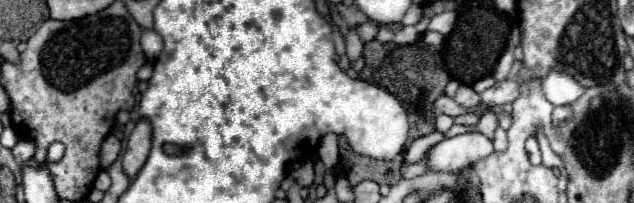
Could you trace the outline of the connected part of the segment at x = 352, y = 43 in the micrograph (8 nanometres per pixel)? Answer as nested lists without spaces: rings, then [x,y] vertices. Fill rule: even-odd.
[[[350,29],[350,33],[348,33],[348,37],[346,37],[346,55],[348,55],[348,59],[350,59],[350,67],[354,67],[354,61],[362,55],[362,41],[358,39],[358,35],[356,35],[356,31],[354,29]]]

